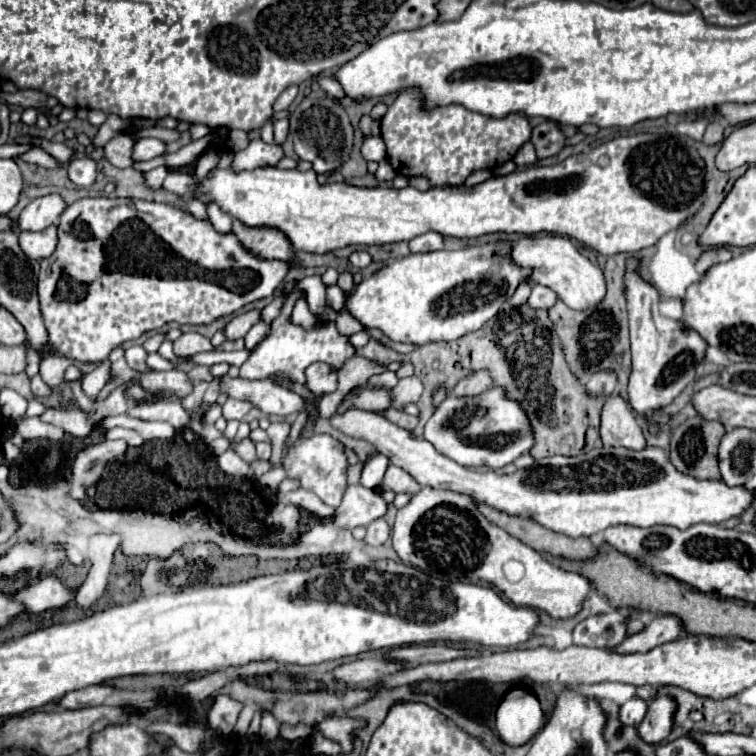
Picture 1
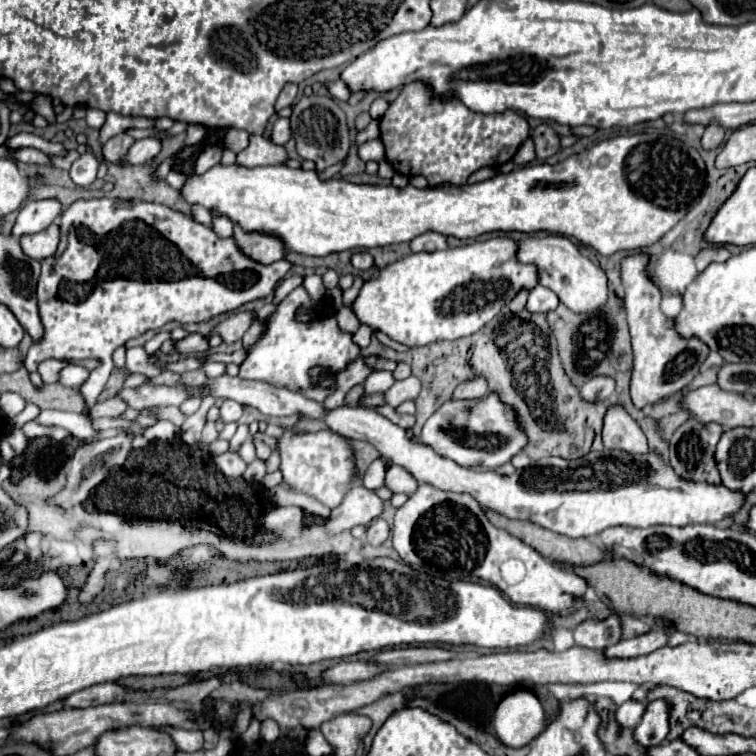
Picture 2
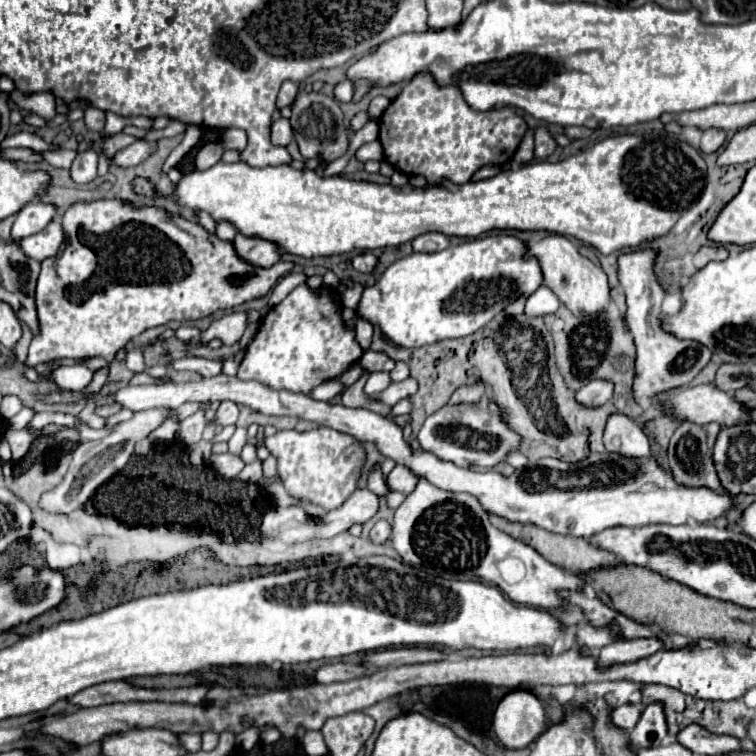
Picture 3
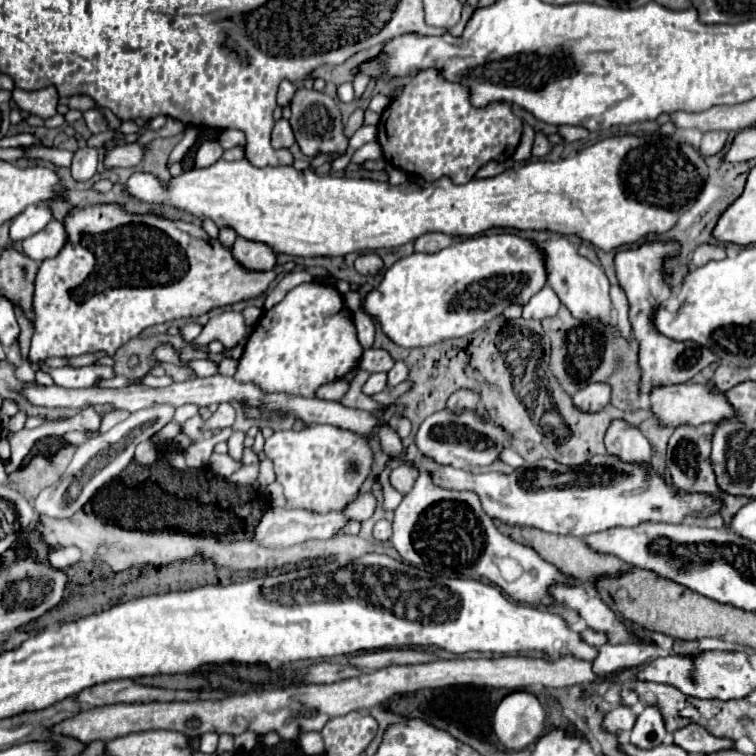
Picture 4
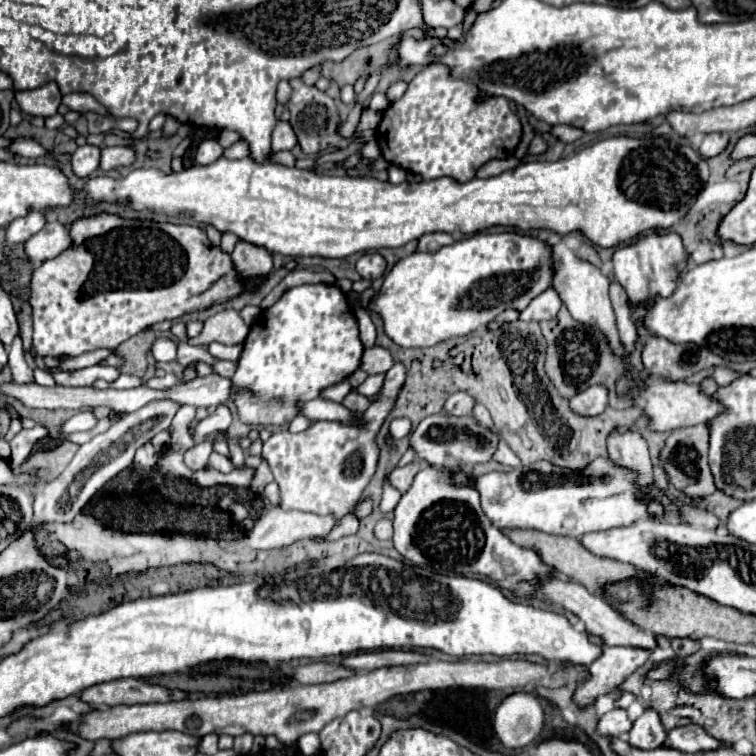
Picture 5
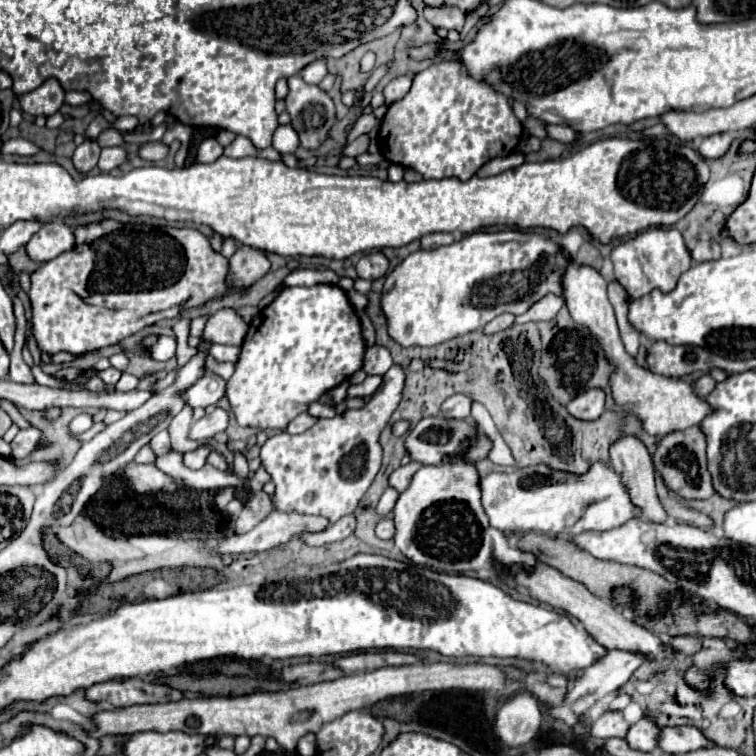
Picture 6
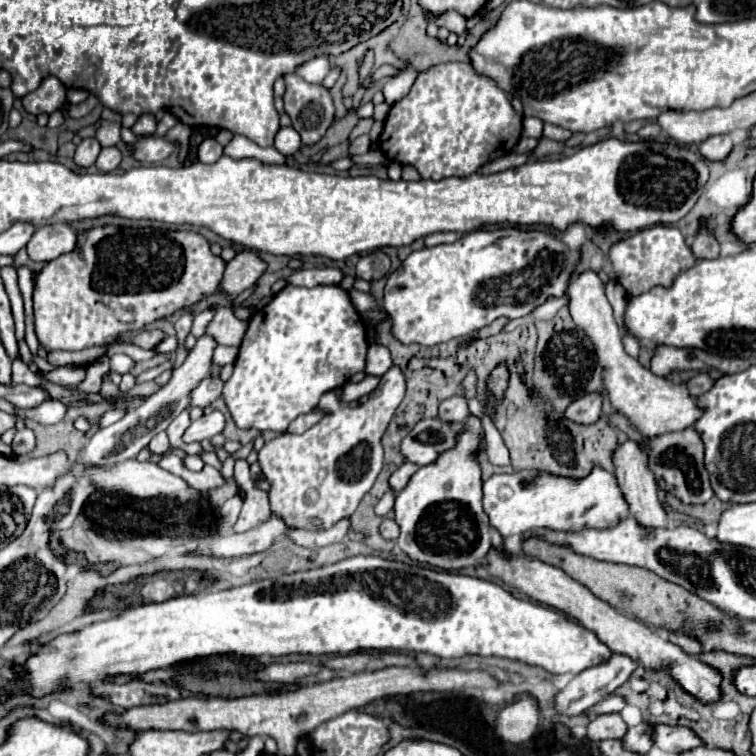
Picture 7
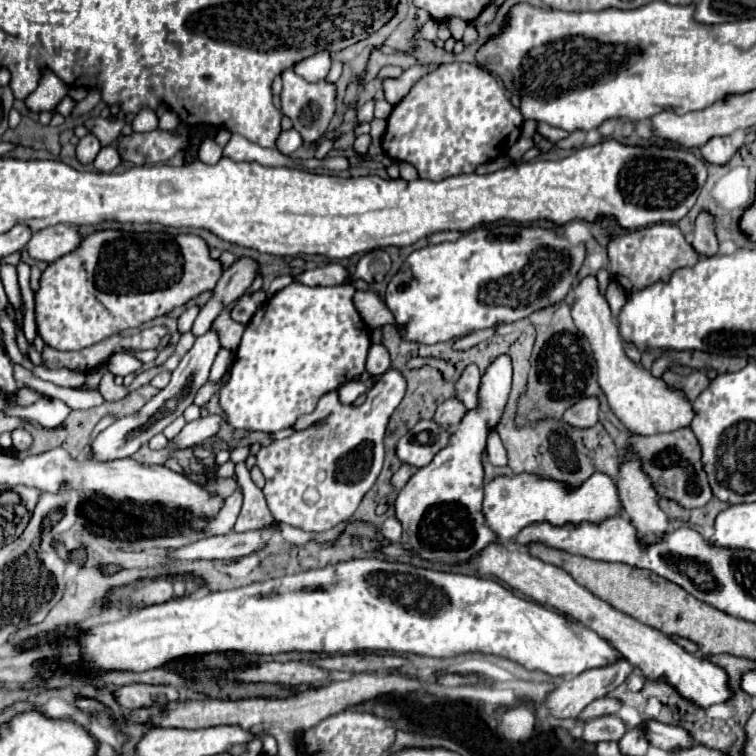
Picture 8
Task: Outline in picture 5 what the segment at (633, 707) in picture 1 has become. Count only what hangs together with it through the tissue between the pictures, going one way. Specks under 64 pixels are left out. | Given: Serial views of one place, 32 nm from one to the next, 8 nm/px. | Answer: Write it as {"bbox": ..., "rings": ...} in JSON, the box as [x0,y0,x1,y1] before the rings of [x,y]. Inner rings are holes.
{"bbox":[596,710,632,738],"rings":[[[610,710],[604,716],[600,716],[600,720],[596,722],[596,734],[602,738],[614,738],[614,736],[622,736],[632,728],[632,722],[626,716],[626,710]]]}

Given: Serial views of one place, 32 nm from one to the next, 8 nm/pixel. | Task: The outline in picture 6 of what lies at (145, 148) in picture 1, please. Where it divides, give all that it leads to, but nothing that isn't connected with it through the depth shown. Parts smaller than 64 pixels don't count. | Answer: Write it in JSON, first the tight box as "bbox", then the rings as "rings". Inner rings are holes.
{"bbox":[98,146,126,172],"rings":[[[114,146],[114,148],[102,148],[100,160],[98,160],[98,168],[102,172],[110,172],[114,168],[118,168],[122,162],[126,162],[126,154],[122,148]]]}

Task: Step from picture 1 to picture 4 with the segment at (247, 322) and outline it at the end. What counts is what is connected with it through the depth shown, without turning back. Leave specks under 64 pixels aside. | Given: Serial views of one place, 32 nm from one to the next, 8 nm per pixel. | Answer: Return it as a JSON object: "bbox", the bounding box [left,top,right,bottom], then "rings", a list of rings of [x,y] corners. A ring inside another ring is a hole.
{"bbox":[192,310,244,346],"rings":[[[224,310],[222,314],[208,320],[200,336],[192,340],[194,346],[208,346],[212,340],[224,346],[236,346],[244,338],[244,316],[234,310]]]}

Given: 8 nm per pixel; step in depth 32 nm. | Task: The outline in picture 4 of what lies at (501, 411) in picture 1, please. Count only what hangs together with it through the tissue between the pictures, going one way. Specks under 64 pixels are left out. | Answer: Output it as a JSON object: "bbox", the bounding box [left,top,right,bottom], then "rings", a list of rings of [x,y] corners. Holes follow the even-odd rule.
{"bbox":[414,410,508,468],"rings":[[[440,410],[432,416],[428,416],[414,436],[414,444],[418,446],[418,452],[436,464],[448,464],[454,468],[464,466],[486,466],[492,464],[498,454],[502,452],[502,444],[508,444],[508,436],[498,428],[496,424],[486,424],[474,410],[464,414],[454,414],[450,410]]]}

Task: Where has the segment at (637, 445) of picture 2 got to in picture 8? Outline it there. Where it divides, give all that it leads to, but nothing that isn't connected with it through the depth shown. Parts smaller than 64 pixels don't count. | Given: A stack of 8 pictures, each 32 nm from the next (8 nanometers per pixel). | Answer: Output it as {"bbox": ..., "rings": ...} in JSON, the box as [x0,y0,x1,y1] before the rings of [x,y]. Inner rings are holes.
{"bbox":[618,452,670,546],"rings":[[[628,452],[628,462],[620,464],[620,478],[618,478],[618,496],[620,502],[624,504],[624,514],[628,516],[630,524],[636,528],[636,536],[640,540],[640,544],[648,546],[648,544],[656,544],[662,540],[664,532],[670,530],[670,520],[668,516],[658,508],[658,498],[652,490],[650,478],[640,470],[640,460],[638,456]]]}

